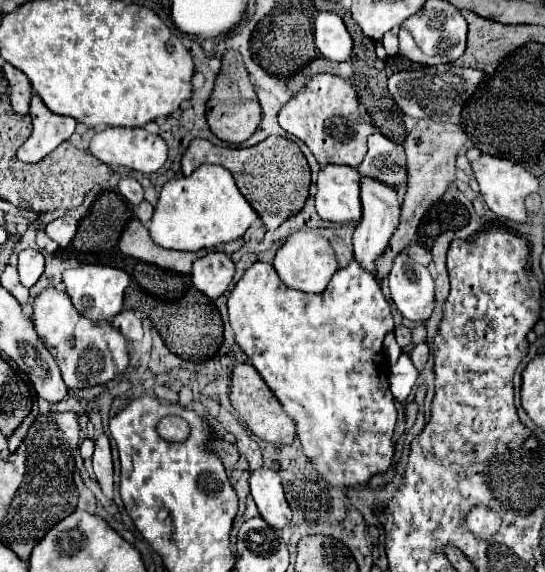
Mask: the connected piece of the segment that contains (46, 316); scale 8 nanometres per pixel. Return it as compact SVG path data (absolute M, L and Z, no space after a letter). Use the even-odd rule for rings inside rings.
M45 288L39 296L35 296L31 322L35 326L37 336L43 340L43 344L59 364L67 388L87 388L105 384L117 374L119 366L123 372L129 364L127 342L121 332L117 332L111 322L93 322L83 318L73 308L67 292Z

